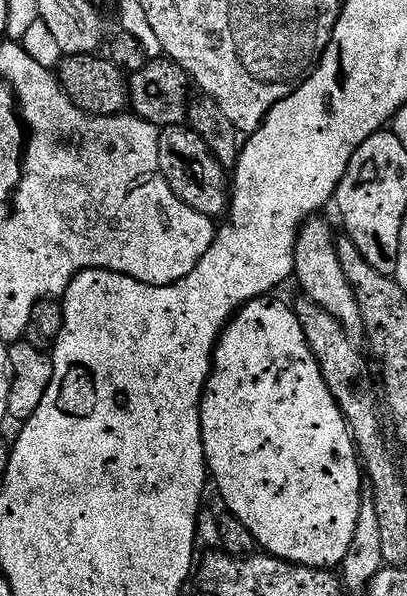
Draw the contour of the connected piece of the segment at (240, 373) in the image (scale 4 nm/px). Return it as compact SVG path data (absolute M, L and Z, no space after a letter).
M262 297L253 299L245 304L221 332L220 339L217 340L217 350L213 352L213 372L209 374L209 379L205 382L205 396L201 398L201 436L203 437L203 449L205 450L205 465L208 474L217 482L217 491L221 494L221 499L226 503L228 514L234 515L237 519L243 521L243 525L247 525L247 529L251 529L251 533L255 537L258 548L262 552L274 555L276 559L285 559L289 563L298 563L304 567L320 567L322 569L340 568L341 562L347 557L347 549L351 545L351 537L355 537L355 521L359 521L359 505L361 504L361 492L363 490L363 467L359 462L357 453L357 444L353 442L353 434L349 431L349 427L345 424L343 413L339 409L339 405L335 401L335 397L331 397L331 389L327 389L327 381L323 381L323 373L321 367L317 364L317 358L313 356L313 351L309 347L307 337L303 333L303 329L299 325L297 315L293 312L292 306L287 302L280 303L279 300L273 299L277 297Z

